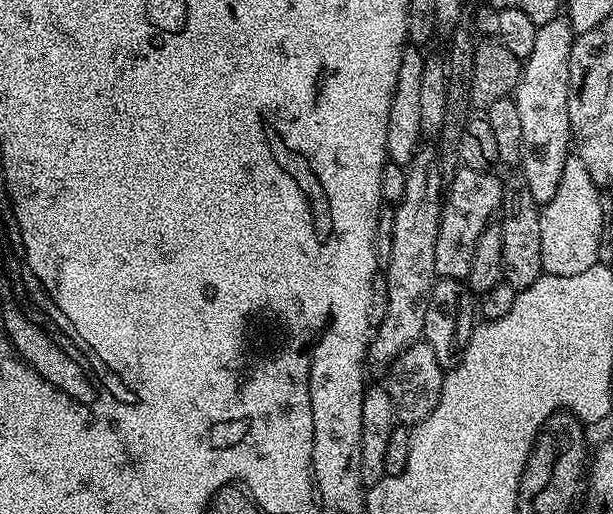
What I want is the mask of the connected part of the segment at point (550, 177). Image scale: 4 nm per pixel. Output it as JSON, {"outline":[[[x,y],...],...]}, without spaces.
{"outline":[[[566,18],[538,25],[533,54],[522,61],[523,73],[513,93],[517,115],[521,117],[521,174],[525,182],[529,182],[529,194],[533,194],[541,206],[549,203],[557,193],[561,172],[573,148],[569,126],[569,54],[576,35]]]}

